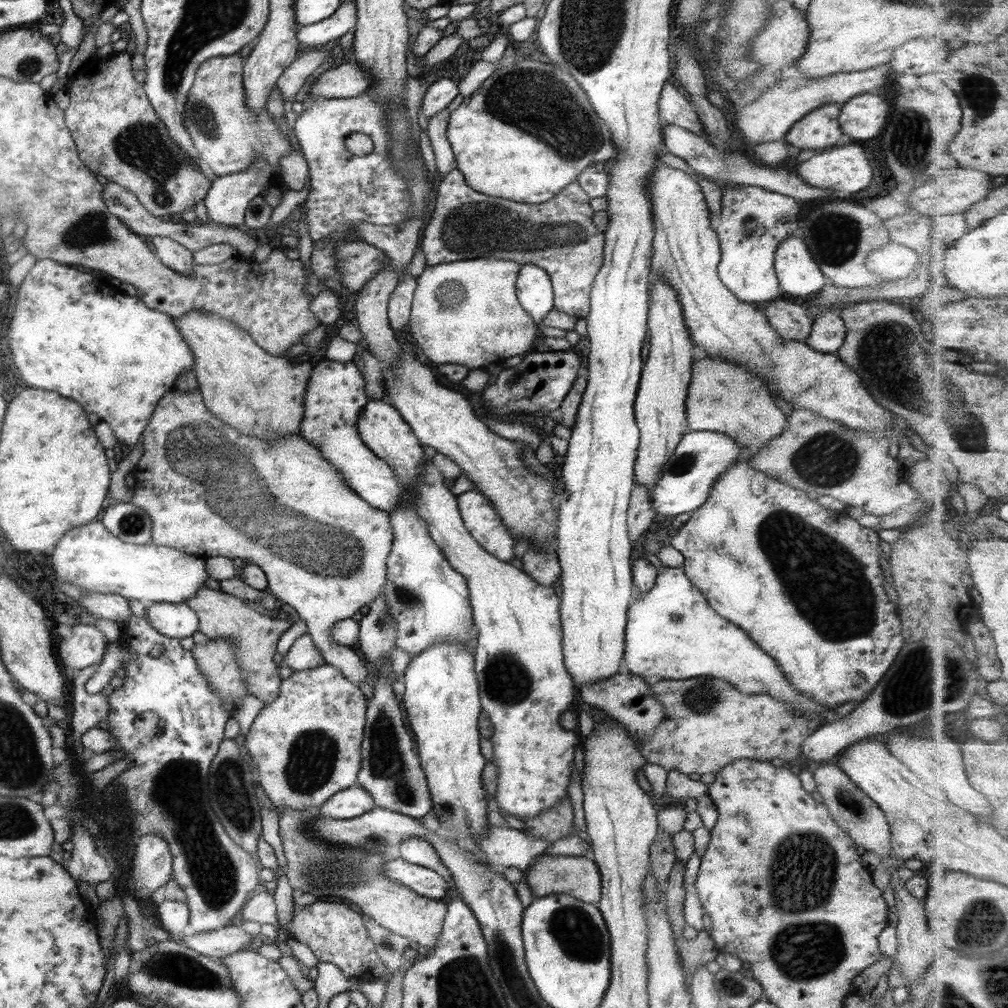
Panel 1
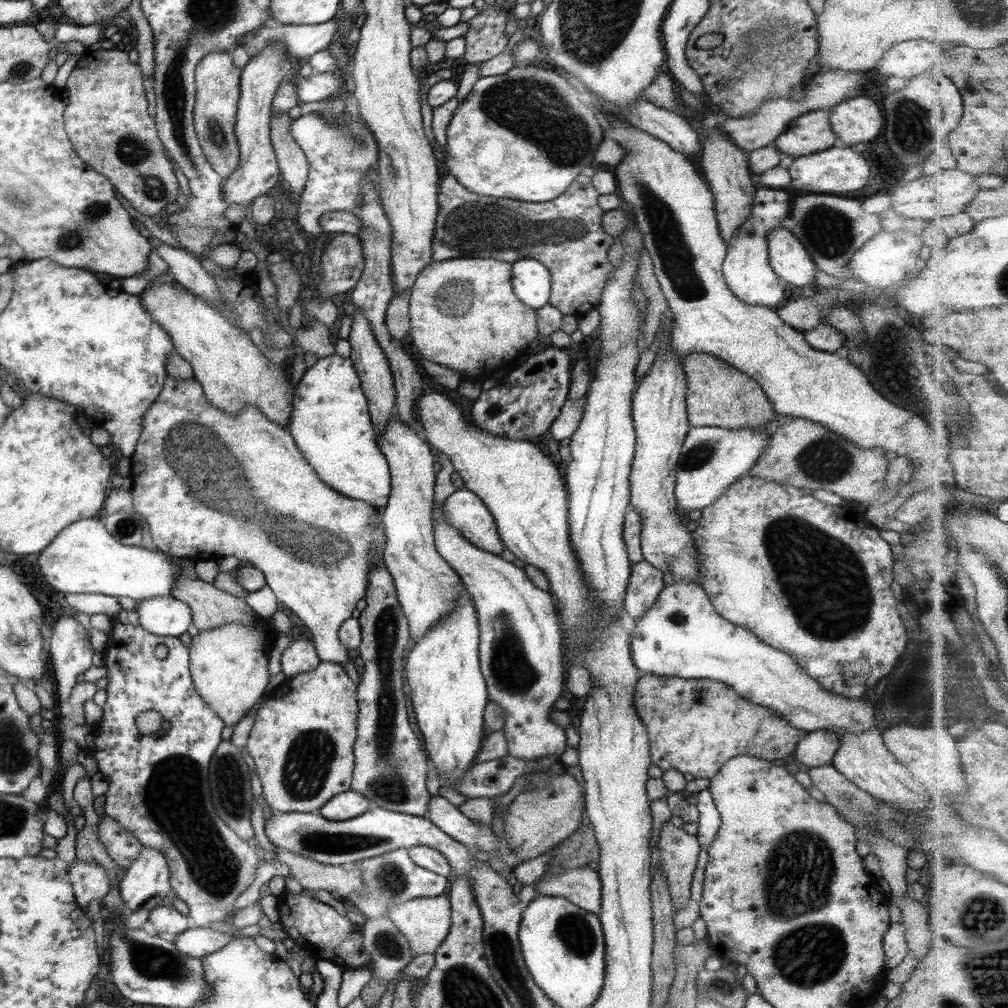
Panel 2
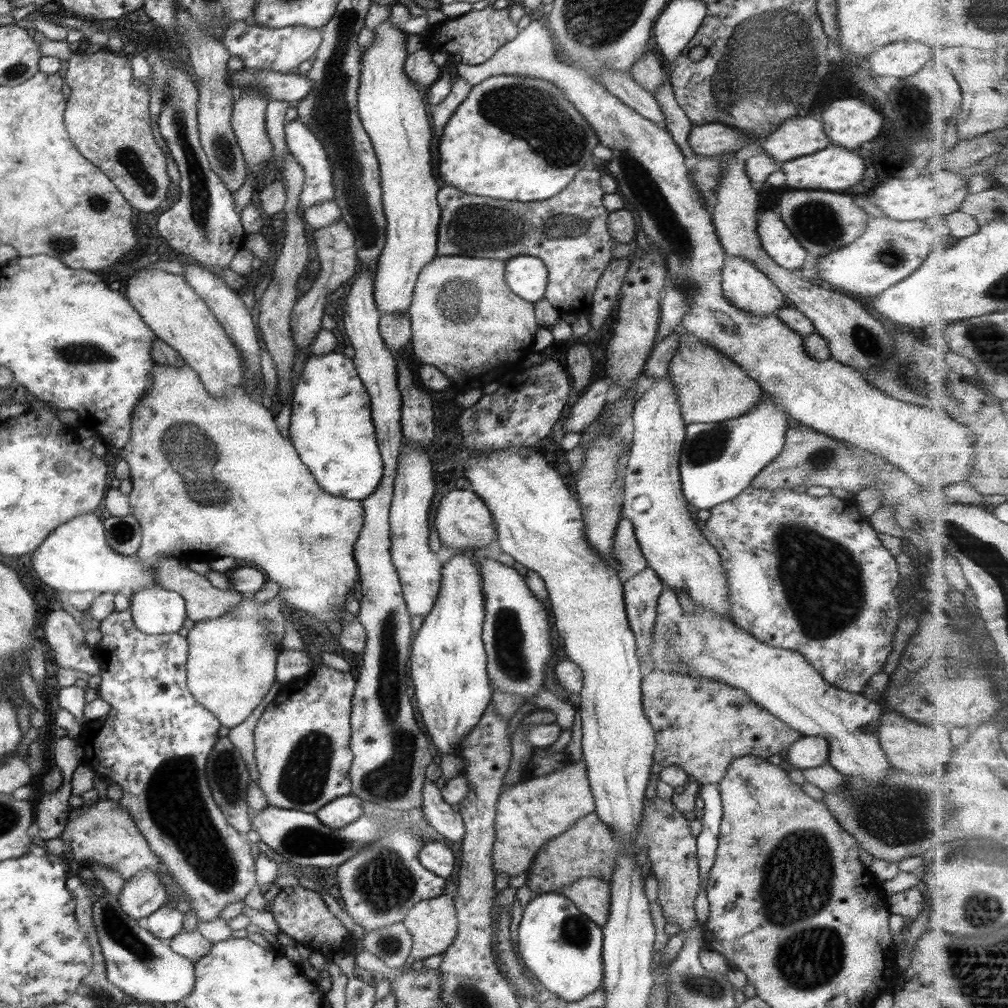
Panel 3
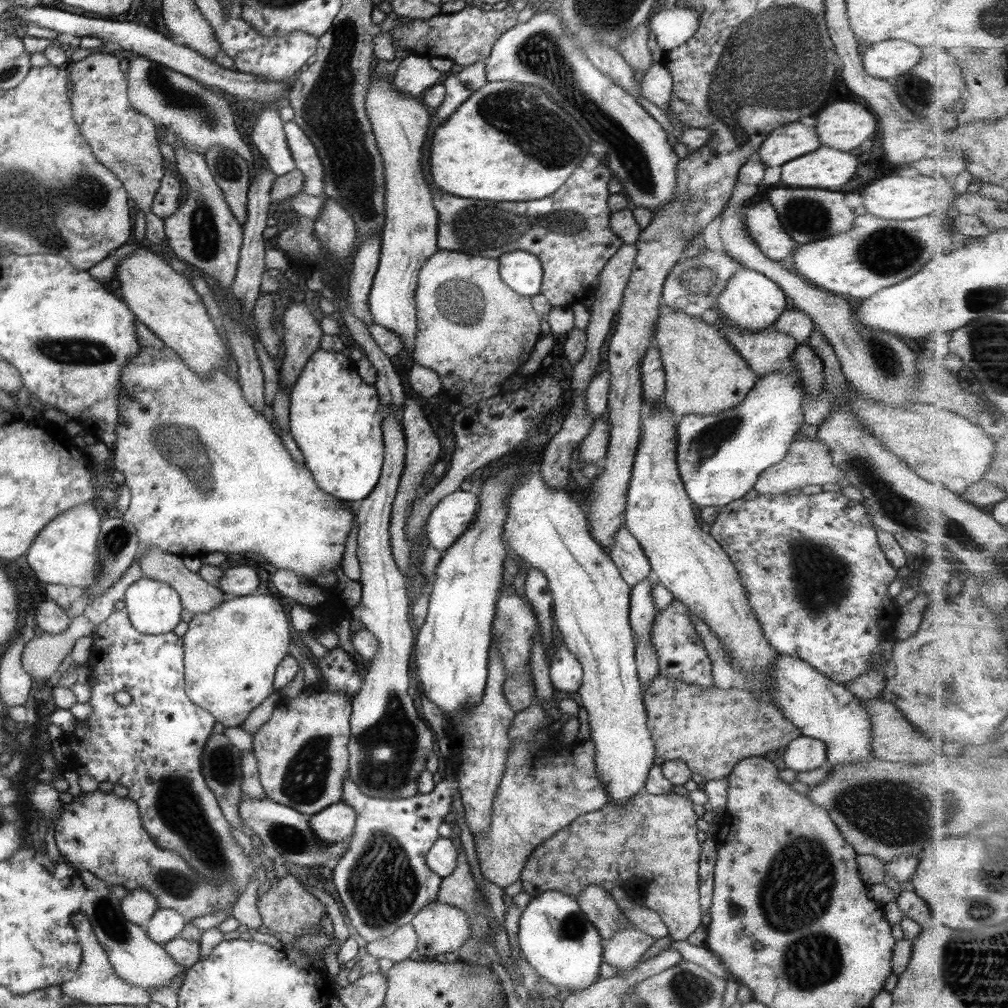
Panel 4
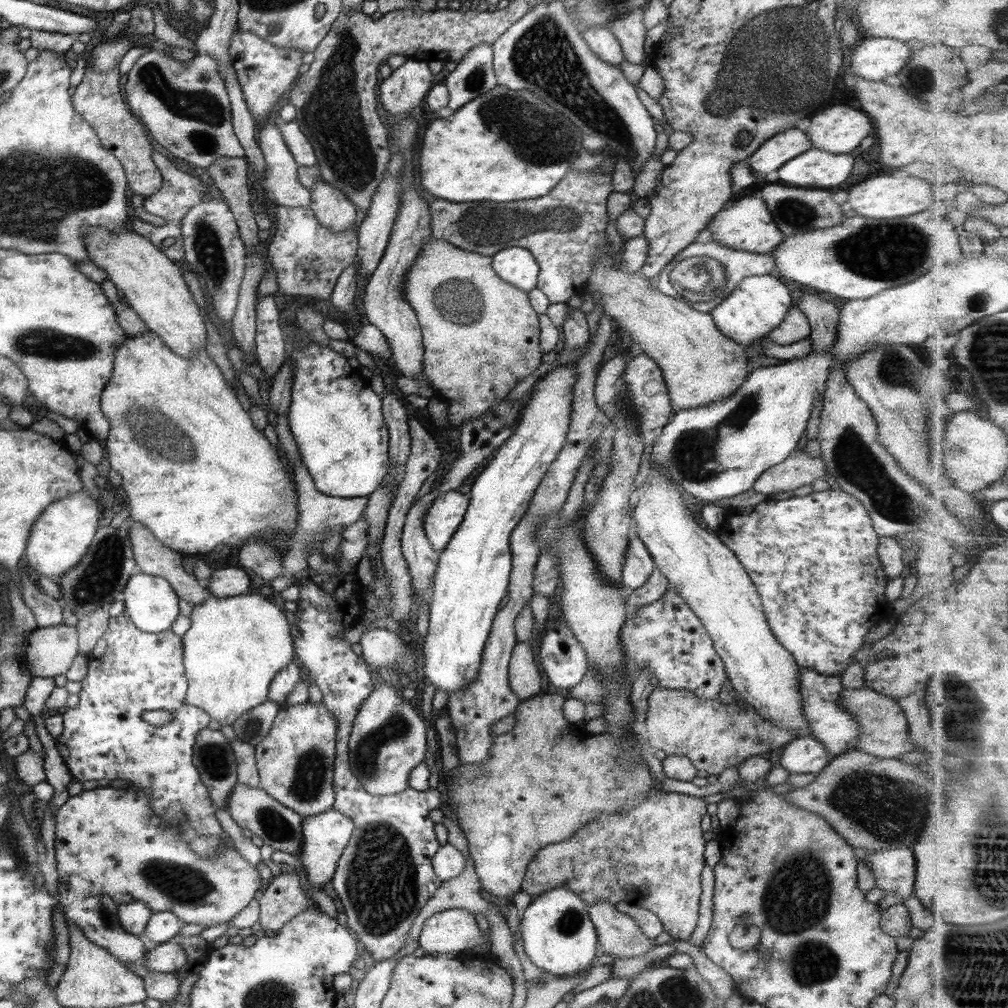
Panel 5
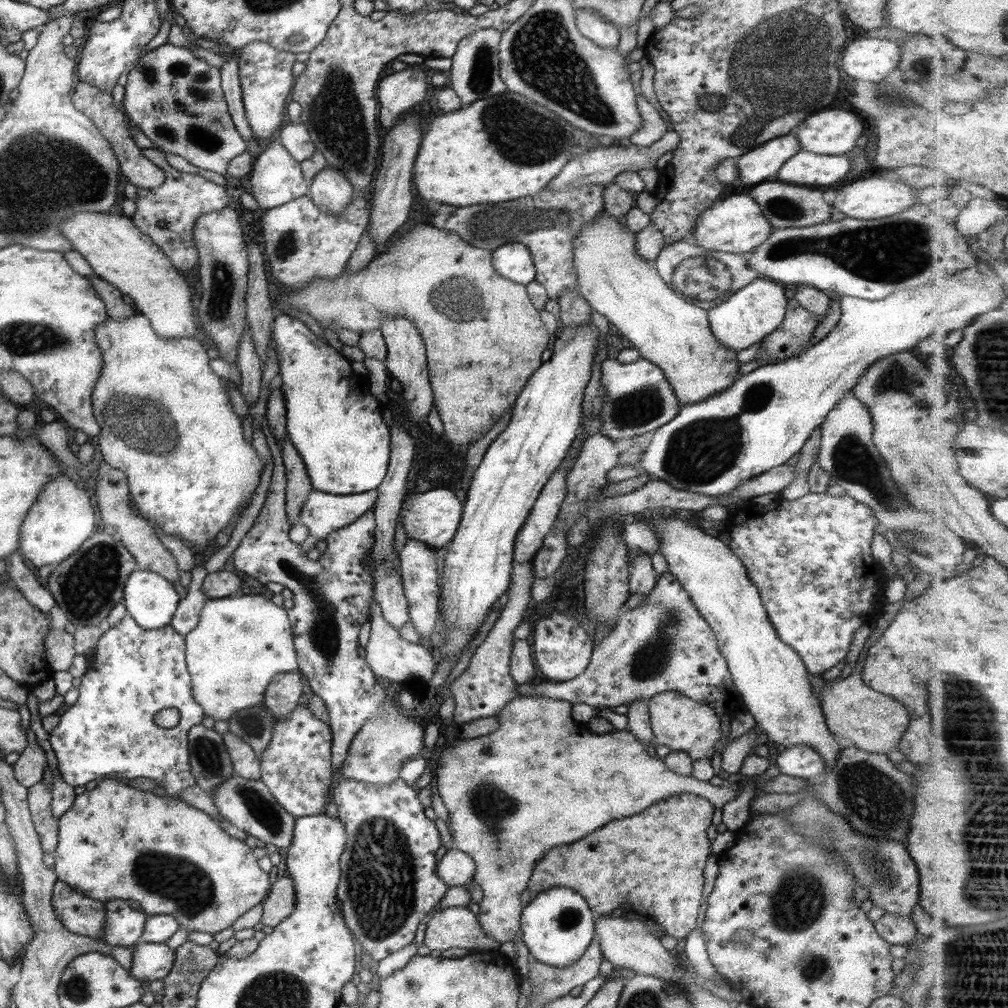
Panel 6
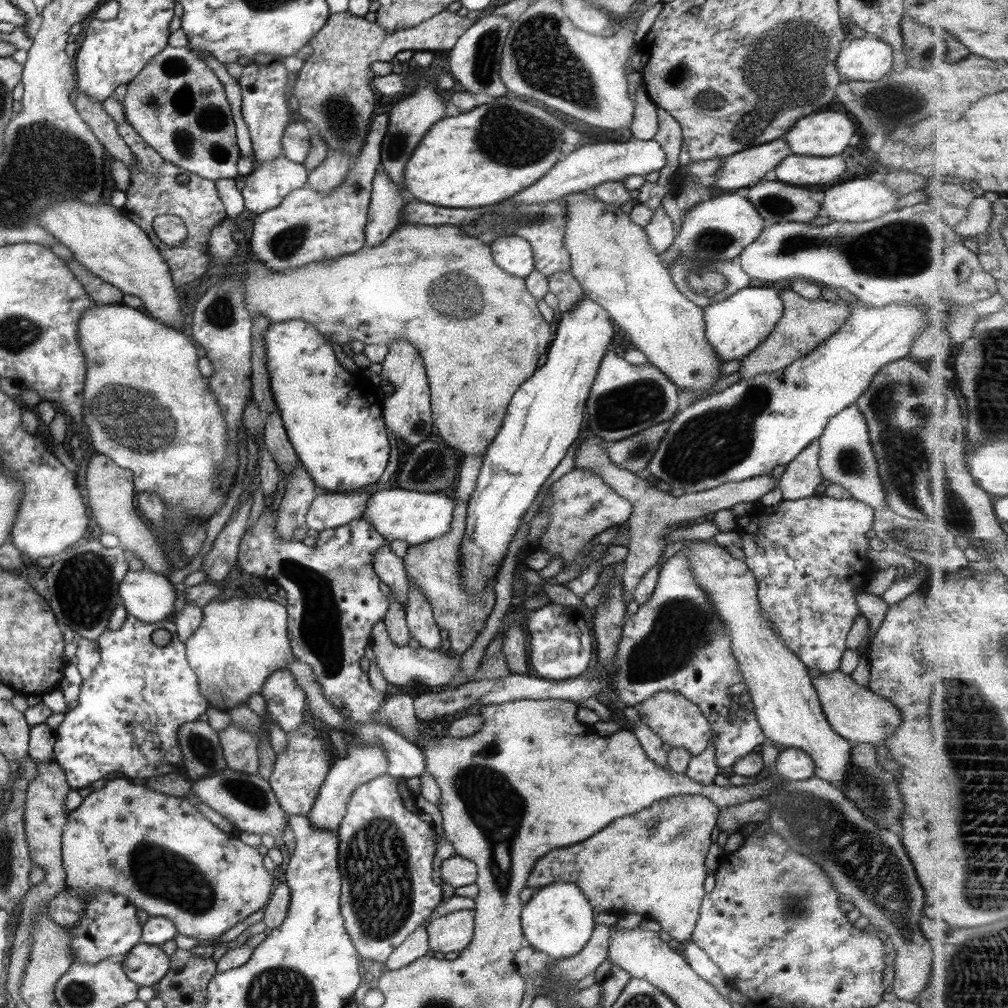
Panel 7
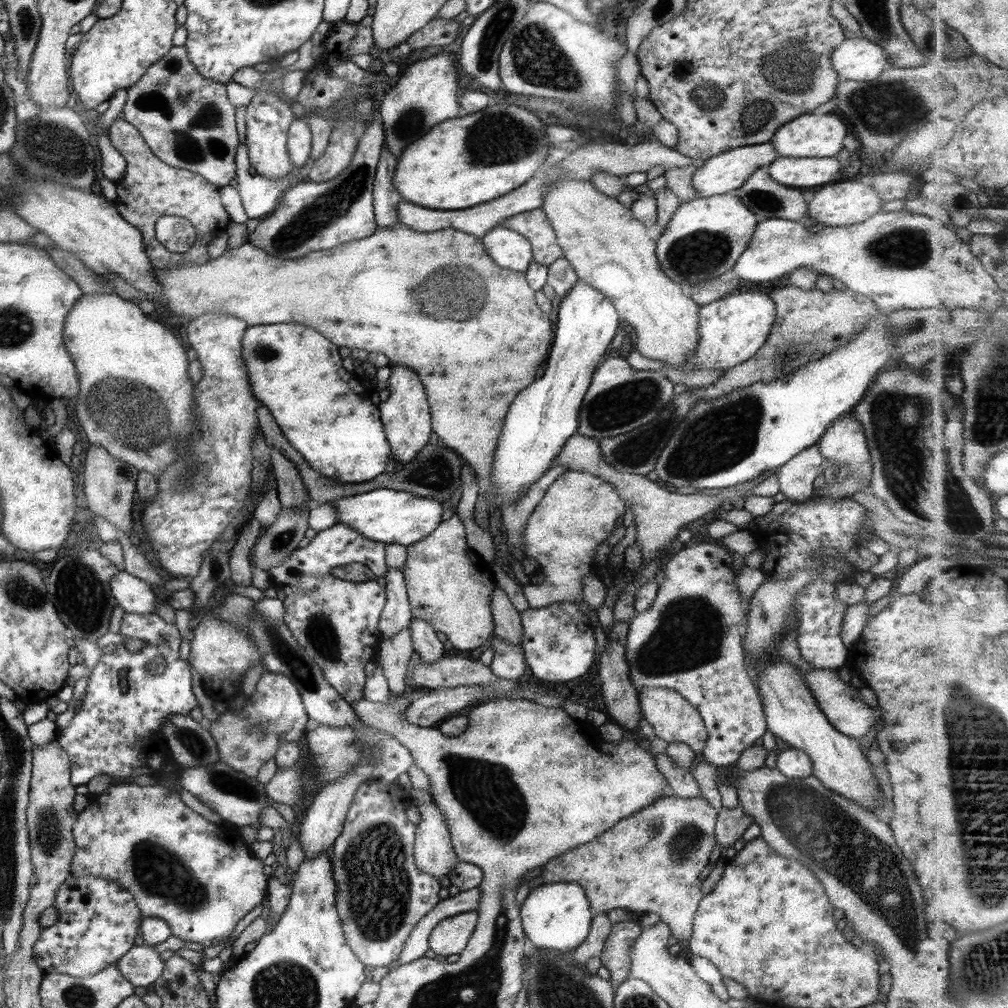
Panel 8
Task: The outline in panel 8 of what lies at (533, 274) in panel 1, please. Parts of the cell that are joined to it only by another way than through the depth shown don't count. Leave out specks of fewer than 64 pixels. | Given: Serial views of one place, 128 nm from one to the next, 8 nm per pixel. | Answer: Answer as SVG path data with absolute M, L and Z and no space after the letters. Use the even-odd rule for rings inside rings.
M503 226L493 227L486 231L481 240L487 255L505 270L524 273L528 264L531 264L529 241L514 230L507 230Z

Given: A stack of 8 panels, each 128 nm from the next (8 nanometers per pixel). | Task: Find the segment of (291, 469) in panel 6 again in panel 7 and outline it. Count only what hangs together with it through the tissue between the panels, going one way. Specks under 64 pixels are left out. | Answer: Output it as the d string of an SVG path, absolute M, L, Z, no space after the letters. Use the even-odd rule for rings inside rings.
M299 464L291 471L291 477L283 484L282 497L276 506L273 531L281 539L293 541L293 530L305 527L305 515L315 498L317 487L307 471Z

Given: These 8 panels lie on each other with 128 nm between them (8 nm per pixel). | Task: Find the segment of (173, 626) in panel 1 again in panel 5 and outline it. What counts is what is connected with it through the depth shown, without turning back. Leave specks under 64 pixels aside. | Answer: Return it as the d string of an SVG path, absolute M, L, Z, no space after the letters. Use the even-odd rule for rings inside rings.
M136 571L128 578L128 582L121 593L121 602L128 620L139 631L156 634L170 630L171 624L178 618L178 596L172 592L169 582L155 575L142 574Z

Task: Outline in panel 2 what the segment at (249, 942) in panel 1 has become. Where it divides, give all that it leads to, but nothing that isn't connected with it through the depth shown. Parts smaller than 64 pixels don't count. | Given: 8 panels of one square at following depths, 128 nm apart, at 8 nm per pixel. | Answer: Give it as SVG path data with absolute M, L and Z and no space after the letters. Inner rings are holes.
M199 927L183 930L176 936L173 944L179 952L200 959L215 950L221 950L232 937L229 933L221 933L211 927Z

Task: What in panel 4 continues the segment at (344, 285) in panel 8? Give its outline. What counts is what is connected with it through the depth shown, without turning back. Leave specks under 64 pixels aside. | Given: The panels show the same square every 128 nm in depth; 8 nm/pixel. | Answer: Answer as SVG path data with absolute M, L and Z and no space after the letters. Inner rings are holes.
M435 250L418 270L414 290L417 330L412 362L433 370L439 376L445 395L455 398L455 402L462 406L471 406L471 403L499 393L504 380L518 374L541 335L541 316L533 310L530 299L515 294L504 284L498 268L497 259Z

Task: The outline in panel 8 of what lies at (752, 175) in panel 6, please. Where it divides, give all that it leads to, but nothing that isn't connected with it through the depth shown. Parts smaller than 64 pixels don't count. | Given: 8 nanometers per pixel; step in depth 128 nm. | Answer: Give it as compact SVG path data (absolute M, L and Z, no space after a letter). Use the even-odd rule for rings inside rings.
M769 142L767 144L736 147L701 161L701 164L698 165L697 170L691 176L691 184L695 193L698 192L701 197L722 195L729 190L733 190L733 188L739 188L745 182L745 177L750 175L755 168L767 166L777 157L775 148Z

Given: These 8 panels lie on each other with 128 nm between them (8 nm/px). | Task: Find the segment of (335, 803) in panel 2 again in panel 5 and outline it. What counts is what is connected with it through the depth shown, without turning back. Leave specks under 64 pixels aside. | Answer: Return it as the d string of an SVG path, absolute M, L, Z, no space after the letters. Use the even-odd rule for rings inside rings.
M331 808L310 817L301 818L302 841L297 858L301 863L310 887L323 890L323 884L331 881L337 861L353 834L354 824L347 816Z

